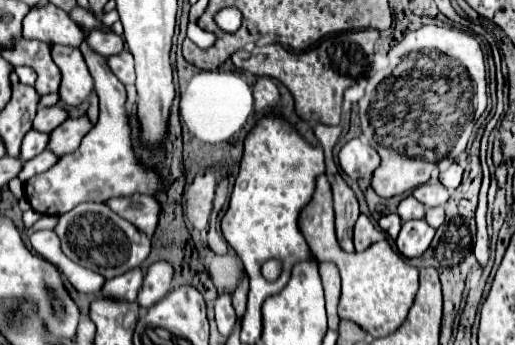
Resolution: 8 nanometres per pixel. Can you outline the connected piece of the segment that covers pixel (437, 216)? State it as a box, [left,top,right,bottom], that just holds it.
[425,207,445,229]

